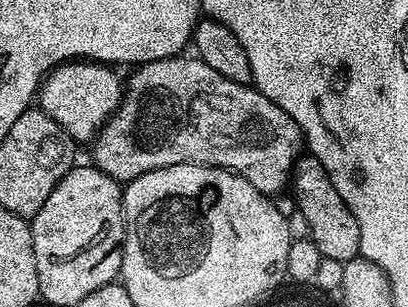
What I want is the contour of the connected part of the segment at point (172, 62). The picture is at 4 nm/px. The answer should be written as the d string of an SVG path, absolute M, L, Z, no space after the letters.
M175 56L143 62L135 69L138 71L128 78L128 89L122 105L108 119L92 143L93 165L115 178L119 184L131 182L144 172L176 164L215 166L240 175L261 194L278 196L285 186L287 189L291 185L294 163L304 150L302 130L296 120L292 120L284 108L272 104L272 100L254 89L253 85L233 83L227 77L220 76L199 57L186 57Z

